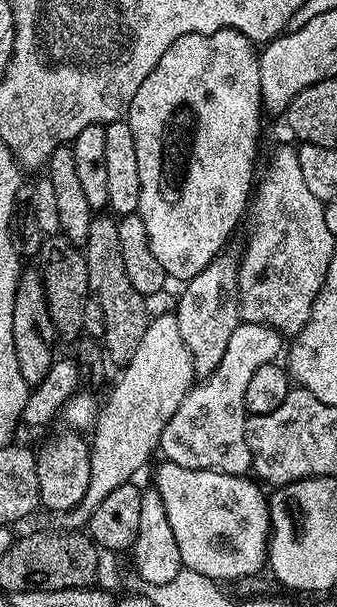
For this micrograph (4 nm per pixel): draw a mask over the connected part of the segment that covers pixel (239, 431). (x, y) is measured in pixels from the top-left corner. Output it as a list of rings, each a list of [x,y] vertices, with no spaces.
[[[238,322],[235,333],[227,337],[227,349],[223,349],[223,357],[219,365],[210,375],[204,376],[200,381],[194,382],[189,388],[189,392],[179,401],[179,409],[171,413],[171,421],[161,434],[159,444],[160,454],[165,454],[164,458],[175,465],[183,465],[187,469],[203,469],[204,471],[218,471],[224,475],[248,476],[251,471],[248,450],[245,446],[245,429],[247,426],[247,412],[245,409],[245,393],[247,384],[251,381],[255,369],[259,365],[267,365],[278,358],[277,354],[282,354],[283,337],[274,327],[268,327],[262,323]]]

